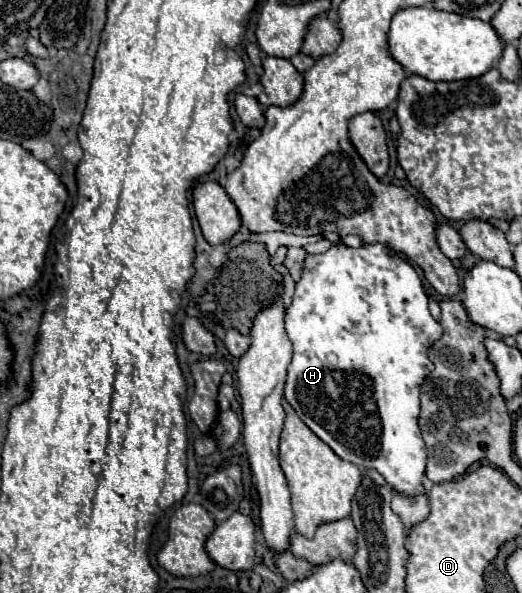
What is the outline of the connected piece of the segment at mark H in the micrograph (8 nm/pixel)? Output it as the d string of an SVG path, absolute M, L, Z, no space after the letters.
M334 243L326 253L322 255L306 255L302 277L296 283L296 291L292 297L290 307L286 309L286 333L292 341L294 355L292 363L288 365L288 379L286 379L286 391L284 397L296 411L296 415L344 461L350 461L362 469L376 469L384 475L388 485L404 495L418 495L424 493L424 467L426 467L426 445L420 435L418 427L418 415L420 415L420 389L426 377L432 373L432 361L428 359L428 349L434 345L434 341L440 339L442 327L432 319L428 311L428 297L424 293L422 281L414 267L400 255L390 253L390 249L382 243L370 243L362 245L358 249L352 249L348 245Z

